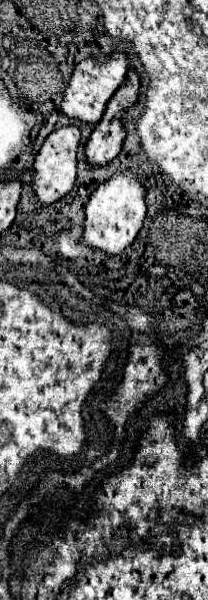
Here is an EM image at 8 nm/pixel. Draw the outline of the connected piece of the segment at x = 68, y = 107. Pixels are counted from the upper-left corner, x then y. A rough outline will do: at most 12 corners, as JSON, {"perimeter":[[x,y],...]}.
{"perimeter":[[129,57],[81,61],[61,111],[97,123],[127,79]]}

